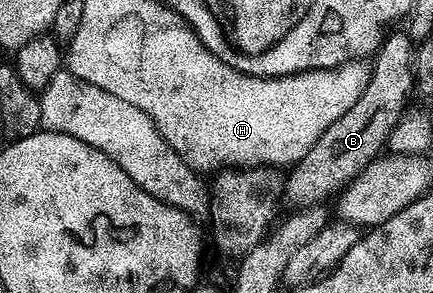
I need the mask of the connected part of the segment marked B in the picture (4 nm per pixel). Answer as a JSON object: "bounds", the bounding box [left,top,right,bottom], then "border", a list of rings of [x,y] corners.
{"bounds":[284,31,414,210],"border":[[[392,31],[385,36],[375,54],[372,66],[372,78],[362,93],[362,99],[338,119],[326,127],[314,147],[304,158],[291,166],[288,182],[284,185],[284,197],[297,210],[311,208],[312,205],[324,205],[327,197],[335,198],[347,187],[368,164],[381,156],[388,144],[390,131],[401,117],[405,116],[408,105],[408,91],[414,87],[412,59],[414,42],[407,32]]]}

